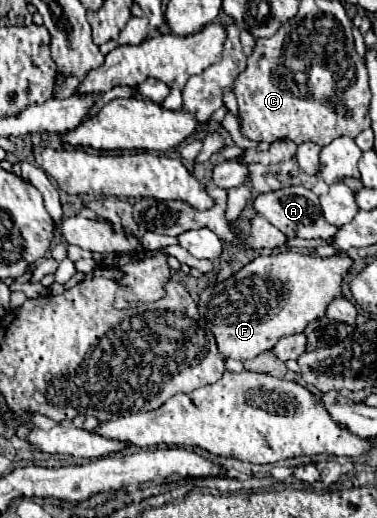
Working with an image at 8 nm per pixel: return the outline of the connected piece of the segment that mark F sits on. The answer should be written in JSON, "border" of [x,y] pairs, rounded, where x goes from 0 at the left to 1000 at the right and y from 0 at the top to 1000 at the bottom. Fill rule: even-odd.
{"border":[[[788,486],[687,494],[607,541],[544,556],[528,579],[528,606],[554,622],[597,691],[676,691],[719,676],[740,653],[793,645],[820,622],[857,614],[873,583],[905,571],[905,544],[931,517],[936,502],[899,486],[867,498]]]}

